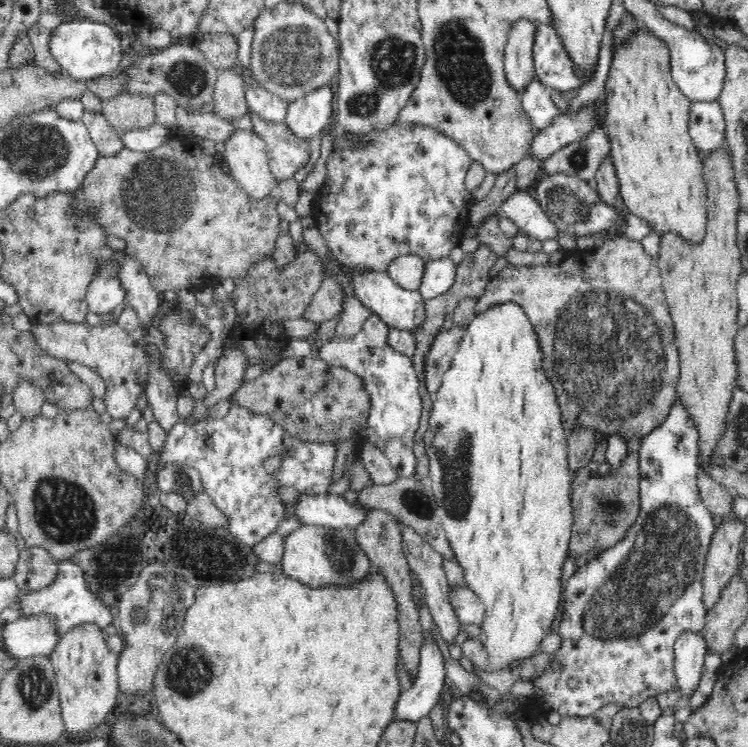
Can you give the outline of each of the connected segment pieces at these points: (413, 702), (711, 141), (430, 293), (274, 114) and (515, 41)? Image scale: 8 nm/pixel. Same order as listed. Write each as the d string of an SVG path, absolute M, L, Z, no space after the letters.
M428 634L421 646L421 655L418 665L418 674L413 685L399 696L398 706L395 708L395 718L407 718L418 722L422 716L429 716L429 710L436 704L438 696L444 693L444 678L446 678L444 656L434 641L434 634Z
M693 101L689 108L689 133L701 154L724 143L725 116L719 101Z
M449 256L425 262L425 270L418 290L422 299L428 301L445 294L454 284L456 275L456 264Z
M244 84L244 97L248 112L256 113L260 118L270 123L282 123L286 116L288 103L280 100L274 93L268 92L260 85Z
M518 19L508 30L508 40L503 52L504 78L508 81L508 86L512 87L512 92L518 93L518 96L521 96L537 76L533 60L537 23Z

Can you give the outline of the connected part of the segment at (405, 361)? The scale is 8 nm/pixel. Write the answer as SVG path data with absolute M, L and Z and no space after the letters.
M368 312L360 333L339 338L316 350L320 359L332 367L340 367L360 377L364 391L369 395L369 410L365 412L366 441L374 443L386 455L400 477L414 477L414 434L419 427L422 402L419 375L413 360L398 352L388 343L390 326L375 312Z

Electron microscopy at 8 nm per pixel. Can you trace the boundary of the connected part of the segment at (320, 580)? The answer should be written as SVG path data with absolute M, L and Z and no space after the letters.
M301 524L282 539L280 563L283 573L299 579L300 582L306 582L308 586L322 586L326 582L353 582L366 574L371 564L349 529Z

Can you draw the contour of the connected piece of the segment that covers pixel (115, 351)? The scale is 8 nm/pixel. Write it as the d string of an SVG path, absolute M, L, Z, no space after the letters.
M66 320L51 324L36 323L30 332L38 347L51 357L83 364L104 379L106 392L103 400L108 414L114 420L134 419L137 400L145 392L147 384L148 355L143 349L137 348L128 332L117 324L104 326L100 332L90 332L86 324Z

